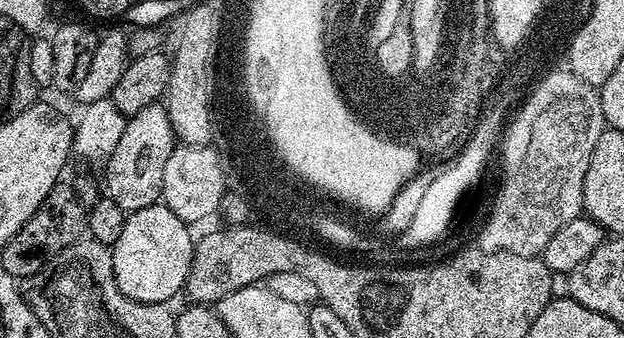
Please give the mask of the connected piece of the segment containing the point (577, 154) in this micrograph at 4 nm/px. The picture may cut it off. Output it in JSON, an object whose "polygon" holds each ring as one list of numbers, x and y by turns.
{"polygon":[[537,94,532,97,524,113,521,113,520,121,507,127,503,138,505,175,501,178,501,191,493,202,493,211,477,238,476,245,480,249,506,250,519,256,536,258,544,255,547,240,551,240,551,236,555,236,563,224,582,217,585,204,583,184,587,168,595,152,595,144,607,129,607,123,575,122,575,106,579,104,579,99,576,97,573,102,553,102,553,98,540,98]]}

